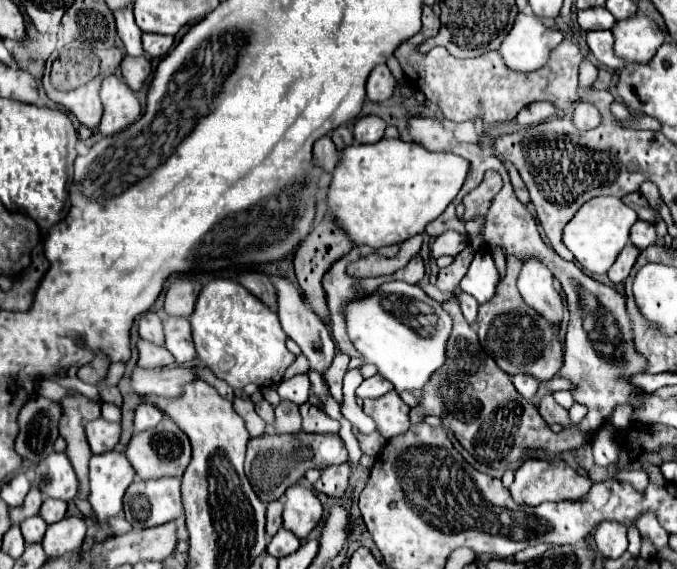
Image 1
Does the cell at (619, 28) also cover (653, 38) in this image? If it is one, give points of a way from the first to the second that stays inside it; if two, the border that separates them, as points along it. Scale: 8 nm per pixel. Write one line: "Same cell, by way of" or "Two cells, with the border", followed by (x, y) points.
Same cell, by way of (624, 28), (633, 37)

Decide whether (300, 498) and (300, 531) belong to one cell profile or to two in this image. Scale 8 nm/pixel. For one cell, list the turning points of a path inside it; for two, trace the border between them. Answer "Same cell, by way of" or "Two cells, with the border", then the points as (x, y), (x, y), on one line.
Same cell, by way of (304, 509)

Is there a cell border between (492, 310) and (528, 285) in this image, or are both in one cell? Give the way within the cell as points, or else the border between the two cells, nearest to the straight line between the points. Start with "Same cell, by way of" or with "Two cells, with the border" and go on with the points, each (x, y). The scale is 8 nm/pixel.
Two cells, with the border (523, 262), (517, 285), (521, 297), (530, 308)

